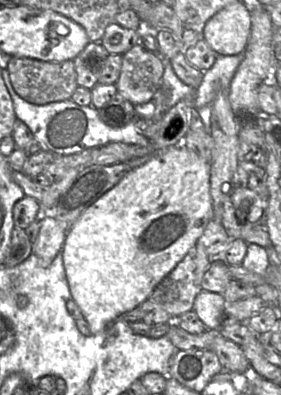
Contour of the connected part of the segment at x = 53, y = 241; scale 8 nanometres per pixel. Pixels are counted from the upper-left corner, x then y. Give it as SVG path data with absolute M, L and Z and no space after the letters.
M40 217L40 230L32 252L39 257L40 265L47 267L62 250L67 232L54 217Z

